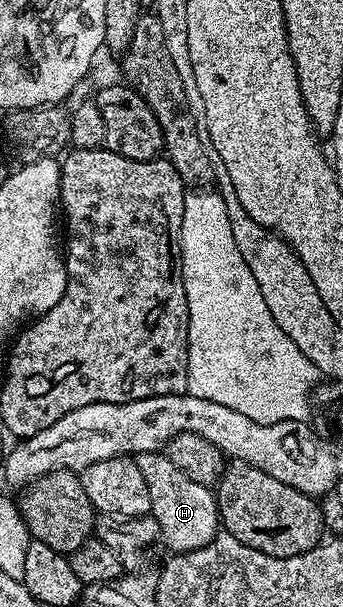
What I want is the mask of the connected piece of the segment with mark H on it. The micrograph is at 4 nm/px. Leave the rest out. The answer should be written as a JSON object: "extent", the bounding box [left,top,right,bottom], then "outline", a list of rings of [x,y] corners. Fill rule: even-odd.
{"extent":[135,452,219,554],"outline":[[[164,452],[138,454],[135,458],[143,480],[147,480],[147,492],[151,492],[151,516],[159,524],[162,543],[175,554],[186,554],[195,548],[211,544],[219,532],[217,499],[214,491],[203,484],[195,484],[191,476],[183,476]]]}

